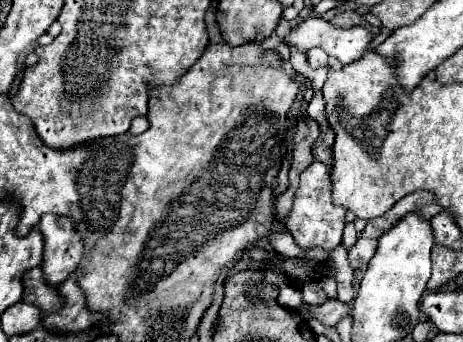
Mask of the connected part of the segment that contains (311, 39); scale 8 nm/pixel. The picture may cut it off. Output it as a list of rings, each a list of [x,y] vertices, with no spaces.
[[[308,17],[292,29],[284,43],[296,45],[302,53],[312,47],[322,47],[330,57],[336,57],[342,65],[348,65],[366,53],[372,43],[372,33],[362,25],[342,29],[320,17]]]

